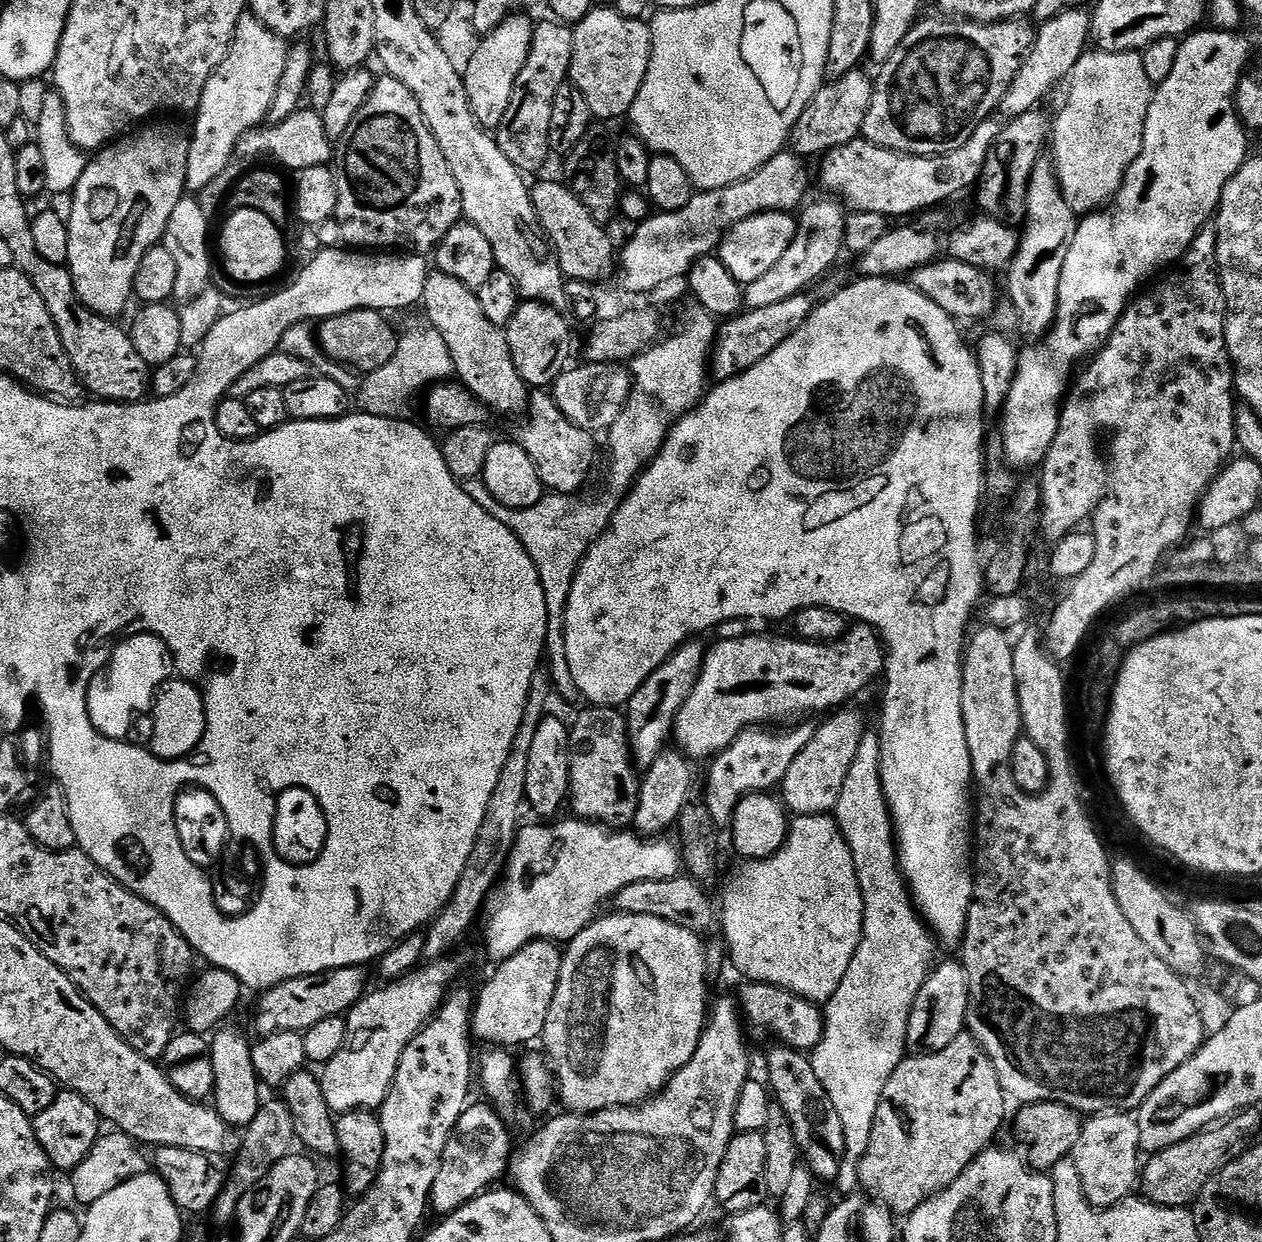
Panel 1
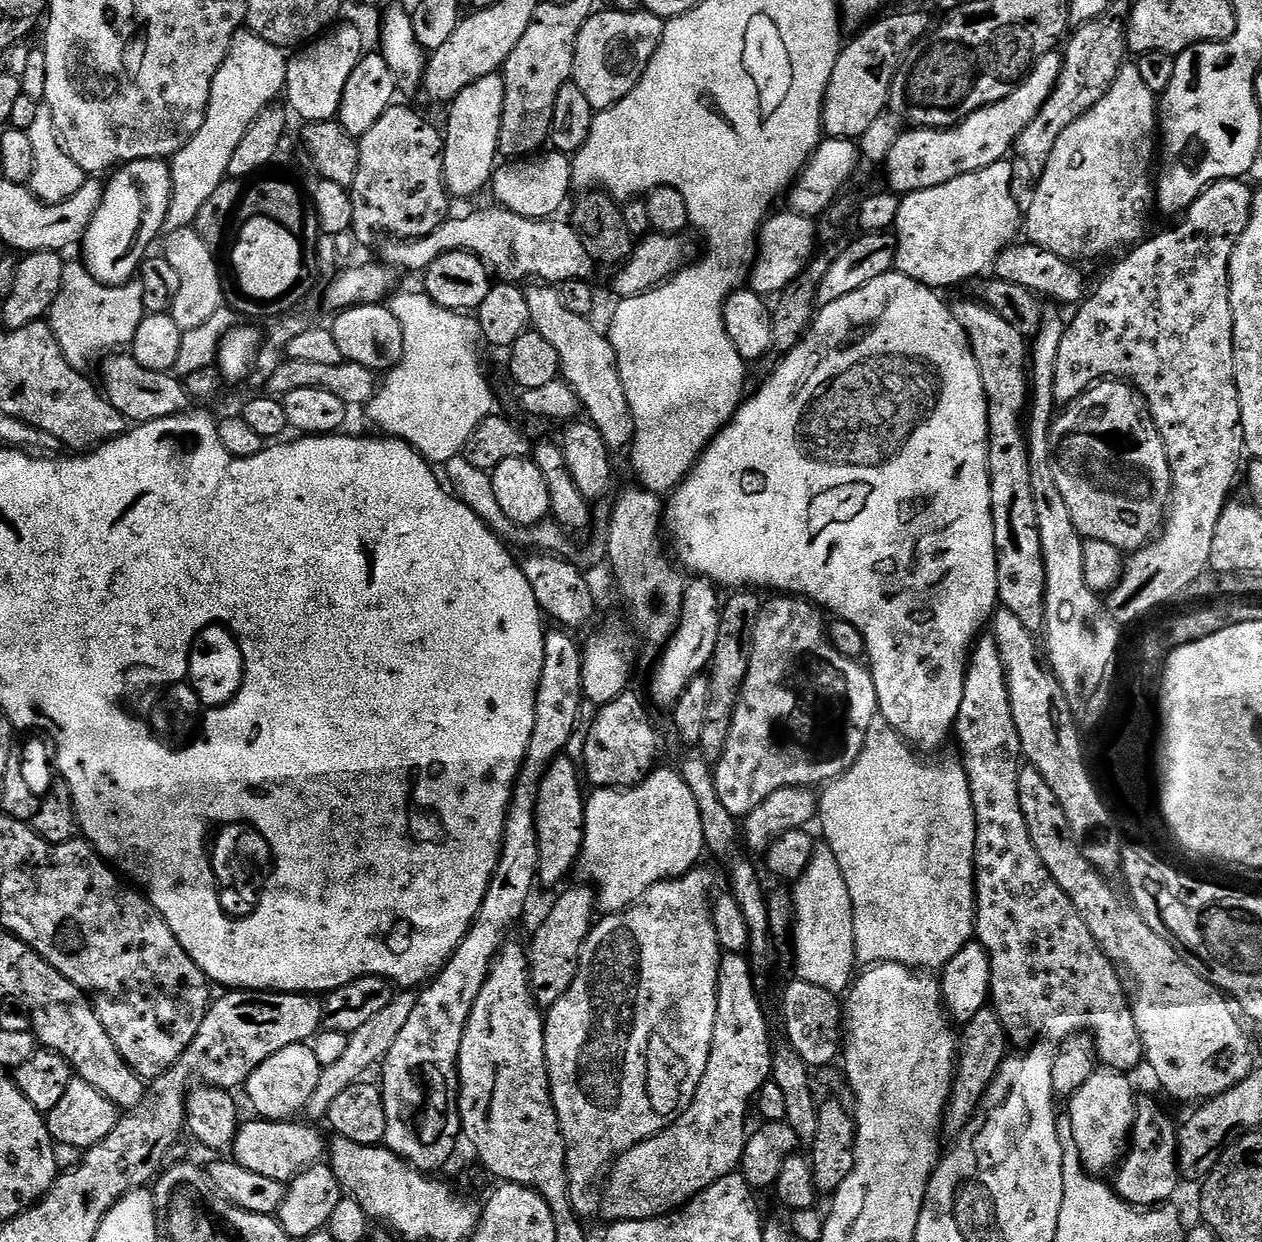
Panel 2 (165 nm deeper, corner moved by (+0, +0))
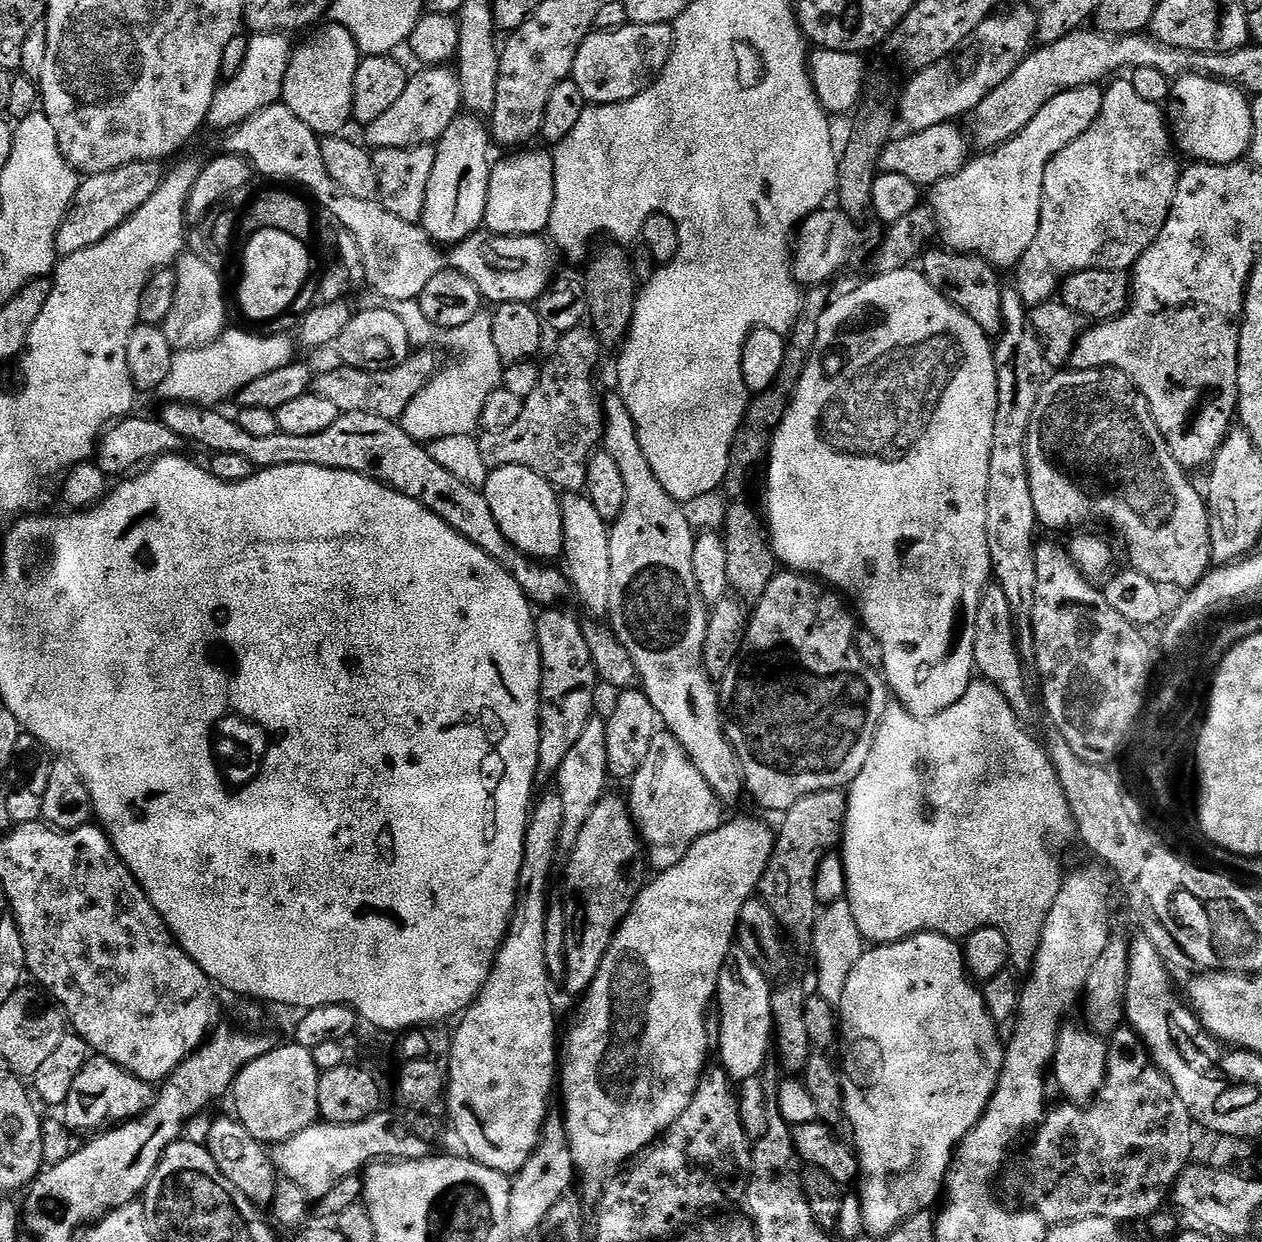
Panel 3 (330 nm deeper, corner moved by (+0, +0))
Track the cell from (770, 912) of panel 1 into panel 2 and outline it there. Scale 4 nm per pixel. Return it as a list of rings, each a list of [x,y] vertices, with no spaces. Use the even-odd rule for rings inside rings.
[[[813,847],[810,862],[791,885],[790,895],[794,917],[790,941],[796,947],[795,975],[806,982],[814,982],[814,986],[822,986],[822,990],[847,993],[858,968],[854,910],[850,902],[850,890],[846,890],[846,878],[842,878],[842,870],[838,866],[838,858],[834,858],[829,848]]]

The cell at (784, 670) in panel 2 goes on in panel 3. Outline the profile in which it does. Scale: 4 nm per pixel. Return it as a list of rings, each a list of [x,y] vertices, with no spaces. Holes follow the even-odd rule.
[[[791,570],[777,571],[760,599],[755,601],[753,608],[756,609],[753,612],[751,609],[746,620],[740,654],[732,661],[731,671],[740,675],[740,681],[732,688],[732,701],[729,704],[727,701],[726,704],[727,719],[730,724],[730,719],[732,719],[732,724],[736,727],[736,733],[733,731],[730,736],[732,746],[736,750],[736,757],[740,759],[740,770],[744,773],[747,795],[749,797],[752,795],[762,807],[769,808],[777,814],[787,812],[790,806],[794,806],[794,802],[798,802],[798,798],[806,794],[847,785],[858,768],[858,756],[857,760],[855,756],[856,747],[859,746],[860,739],[864,736],[864,727],[868,724],[868,680],[864,677],[864,671],[866,671],[864,659],[856,648],[858,624],[846,604],[846,609],[844,609],[843,603],[845,604],[845,601],[835,591],[829,590],[821,581],[807,574]]]

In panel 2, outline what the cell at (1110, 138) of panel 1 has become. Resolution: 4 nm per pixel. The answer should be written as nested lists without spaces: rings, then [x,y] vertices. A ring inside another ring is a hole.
[[[1125,63],[1120,69],[1118,78],[1114,82],[1114,86],[1110,86],[1110,90],[1102,98],[1102,102],[1098,102],[1086,114],[1082,114],[1082,118],[1078,118],[1069,128],[1062,130],[1062,138],[1058,138],[1058,142],[1054,146],[1054,150],[1050,154],[1050,158],[1046,162],[1044,171],[1040,173],[1035,181],[1036,193],[1032,196],[1032,213],[1027,213],[1026,228],[1032,231],[1030,236],[1031,243],[1036,244],[1039,248],[1045,248],[1047,252],[1053,252],[1055,256],[1062,256],[1065,260],[1072,262],[1081,256],[1084,260],[1092,260],[1095,256],[1102,256],[1111,248],[1116,248],[1119,244],[1128,243],[1128,246],[1135,245],[1137,241],[1145,235],[1144,223],[1148,220],[1148,211],[1154,208],[1154,160],[1152,164],[1152,155],[1158,152],[1158,96],[1157,93],[1146,90],[1146,85],[1142,83],[1142,78],[1138,75],[1135,63]]]

